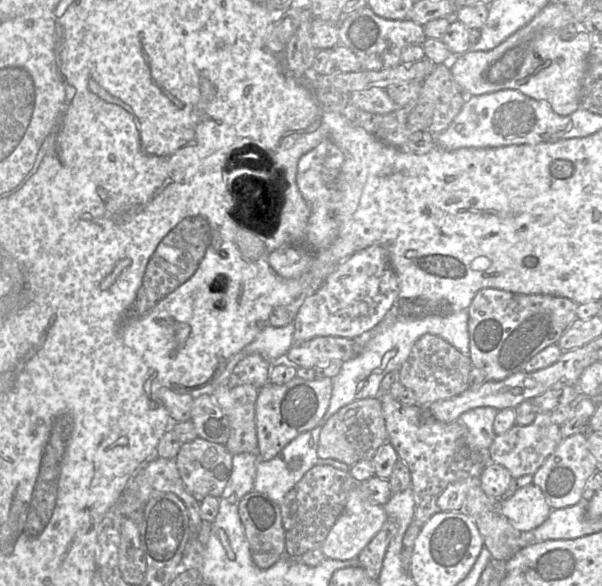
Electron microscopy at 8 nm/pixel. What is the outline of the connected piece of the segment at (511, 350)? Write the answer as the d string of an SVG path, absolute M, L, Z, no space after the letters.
M497 288L479 290L468 307L469 358L473 367L485 372L487 381L503 380L523 370L526 363L540 351L557 344L562 334L577 319L579 304L560 296L546 294L519 294Z

